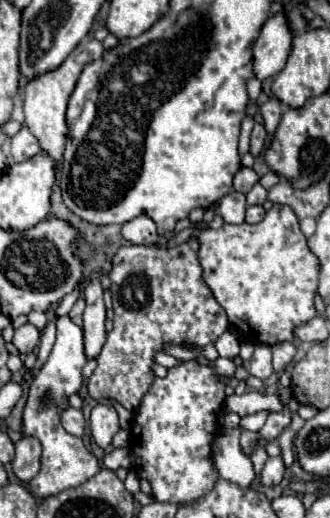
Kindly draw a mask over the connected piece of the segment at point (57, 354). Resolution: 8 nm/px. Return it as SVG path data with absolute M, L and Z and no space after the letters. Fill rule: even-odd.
M62 316L58 320L58 332L56 342L50 352L50 358L40 368L40 372L34 376L28 392L28 400L22 412L22 434L34 436L42 444L42 468L36 478L30 480L30 490L34 496L46 498L52 494L58 494L68 488L76 488L90 480L98 470L100 464L94 458L92 452L86 450L82 438L76 438L68 434L60 426L60 416L68 408L68 396L76 394L84 382L82 368L86 366L88 356L84 352L84 332L80 326L76 326L68 316Z

